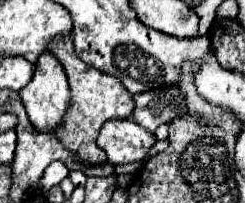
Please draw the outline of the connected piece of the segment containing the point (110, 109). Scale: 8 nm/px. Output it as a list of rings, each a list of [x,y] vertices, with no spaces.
[[[59,34],[51,38],[49,42],[49,52],[55,54],[55,58],[63,64],[67,78],[69,78],[69,90],[71,90],[71,102],[67,108],[67,114],[63,116],[63,122],[57,126],[55,136],[61,140],[65,148],[75,152],[83,162],[87,164],[103,164],[105,162],[105,152],[97,148],[95,140],[101,130],[101,126],[107,120],[113,118],[129,118],[133,114],[133,96],[129,90],[111,74],[105,74],[101,70],[95,70],[87,66],[73,50],[73,38],[71,34]]]

